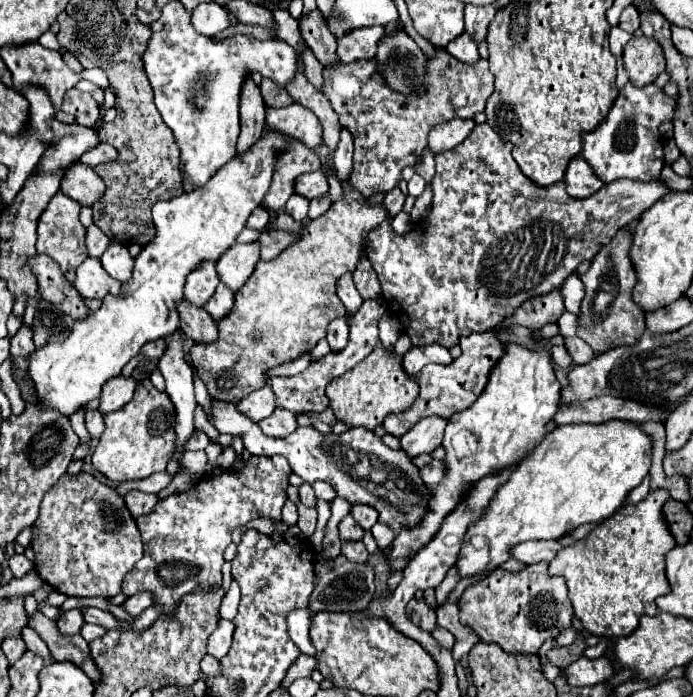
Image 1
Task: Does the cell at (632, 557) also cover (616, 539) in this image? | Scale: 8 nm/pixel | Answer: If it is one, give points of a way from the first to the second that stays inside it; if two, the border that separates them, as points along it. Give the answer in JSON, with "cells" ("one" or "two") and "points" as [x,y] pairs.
{"cells":"one","points":[[627,550]]}

